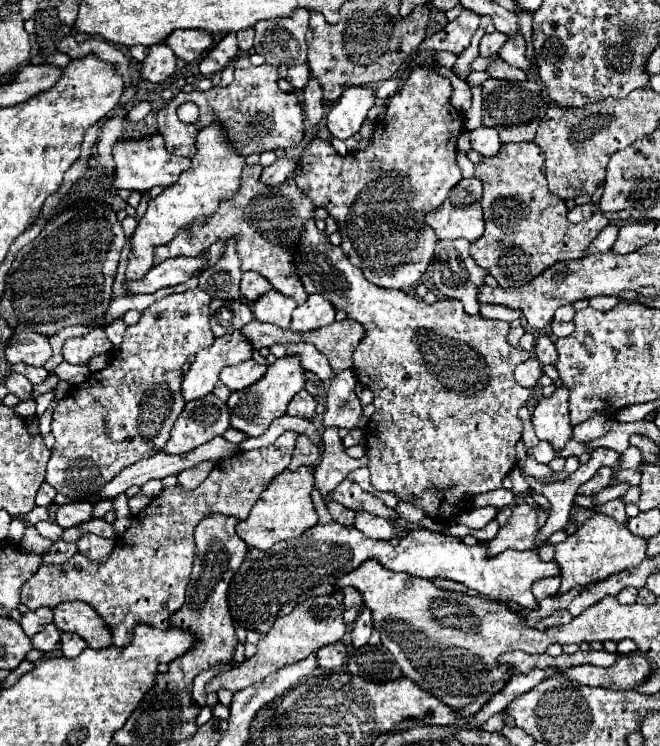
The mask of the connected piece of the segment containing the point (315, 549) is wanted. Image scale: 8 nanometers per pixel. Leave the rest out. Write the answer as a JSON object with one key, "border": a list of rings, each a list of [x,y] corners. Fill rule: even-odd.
{"border":[[[313,488],[311,500],[319,514],[319,522],[315,528],[311,528],[309,532],[305,532],[305,536],[299,536],[297,540],[277,542],[269,552],[261,552],[255,548],[249,550],[245,562],[235,572],[229,584],[227,600],[231,618],[237,626],[267,634],[279,618],[279,612],[281,616],[285,616],[309,596],[333,594],[337,580],[343,574],[349,574],[351,570],[361,566],[365,560],[377,560],[385,568],[395,572],[407,572],[417,578],[455,580],[487,598],[501,602],[513,600],[529,610],[537,608],[537,600],[531,594],[531,584],[545,576],[560,576],[557,564],[539,560],[535,550],[517,552],[509,548],[497,556],[489,556],[487,542],[467,546],[461,538],[443,532],[431,532],[425,528],[411,530],[409,536],[401,538],[395,546],[385,540],[371,540],[355,526],[337,524],[329,516],[317,488]]]}

